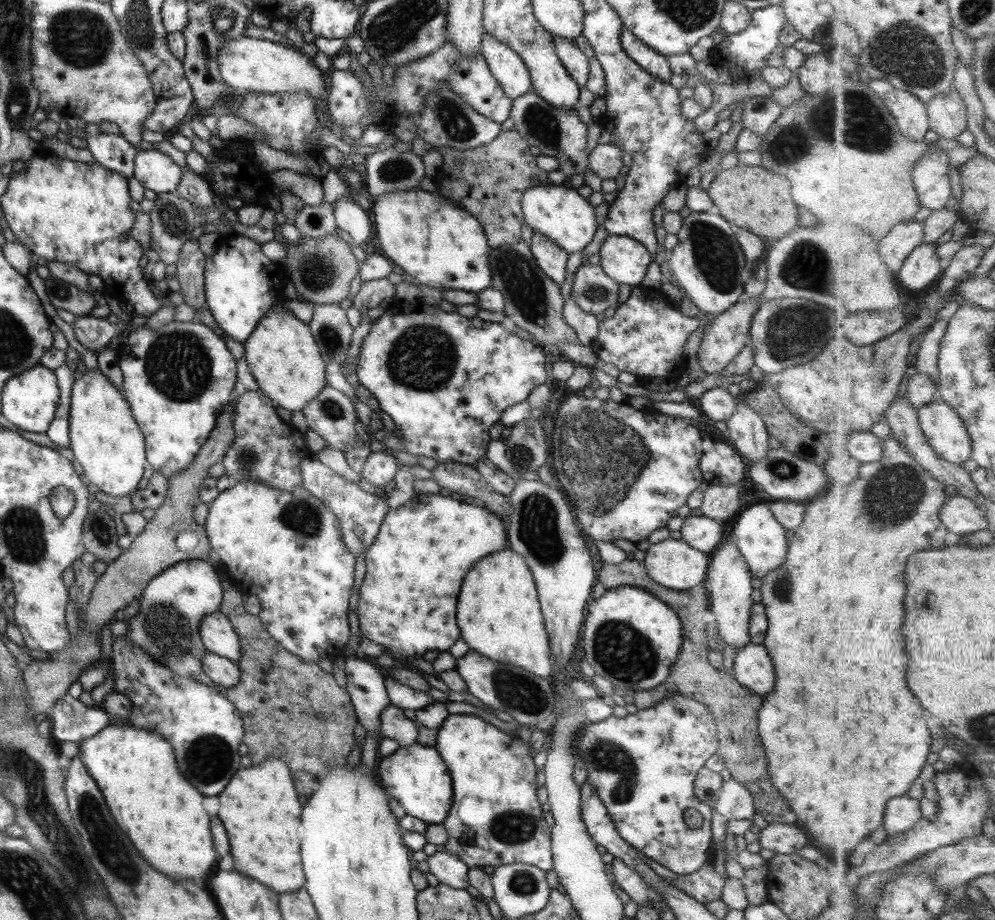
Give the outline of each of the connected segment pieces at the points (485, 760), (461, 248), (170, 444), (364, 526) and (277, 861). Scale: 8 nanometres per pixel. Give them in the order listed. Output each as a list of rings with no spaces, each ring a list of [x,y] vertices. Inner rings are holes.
[[[449,713],[437,729],[434,747],[452,781],[452,805],[442,822],[447,831],[447,840],[443,844],[446,853],[462,860],[469,869],[471,864],[490,870],[496,866],[522,862],[523,865],[536,866],[544,873],[552,870],[550,826],[543,820],[543,810],[535,797],[536,769],[528,744],[521,742],[514,733],[503,733],[475,715]],[[475,836],[481,836],[487,842],[487,852],[471,862],[467,848]]]
[[[402,190],[401,192],[388,192],[379,197],[372,206],[373,222],[375,222],[375,236],[383,256],[397,264],[405,274],[415,278],[415,283],[425,284],[431,288],[444,290],[463,290],[478,293],[490,287],[491,271],[489,270],[490,246],[486,241],[485,233],[480,222],[453,206],[449,200],[437,193],[423,190]]]
[[[194,319],[189,322],[171,321],[169,324],[164,324],[159,328],[148,329],[147,327],[136,327],[131,330],[127,336],[122,338],[122,344],[117,349],[118,365],[122,372],[122,395],[128,402],[131,409],[131,414],[143,433],[144,451],[147,465],[162,474],[166,479],[173,476],[176,472],[187,468],[192,462],[201,445],[207,440],[209,433],[213,430],[217,415],[222,411],[224,404],[229,400],[233,390],[237,388],[236,380],[236,360],[227,350],[224,340],[215,334],[215,332],[203,323]]]
[[[315,456],[303,457],[299,461],[301,471],[300,484],[302,487],[319,499],[321,506],[325,506],[337,520],[339,530],[341,530],[341,540],[347,549],[354,554],[354,560],[358,557],[361,549],[371,546],[373,538],[381,526],[381,522],[388,512],[387,504],[381,499],[377,499],[374,494],[369,494],[361,490],[357,483],[343,479],[327,466],[317,461]]]
[[[266,758],[257,766],[239,768],[217,798],[217,818],[225,826],[229,848],[235,856],[235,870],[277,894],[301,888],[305,877],[299,856],[299,840],[295,836],[301,804],[287,765],[278,758]]]

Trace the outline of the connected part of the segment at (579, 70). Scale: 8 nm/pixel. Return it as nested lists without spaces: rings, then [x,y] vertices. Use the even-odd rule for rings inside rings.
[[[551,35],[551,42],[553,42],[555,56],[565,68],[567,75],[576,82],[579,89],[585,87],[589,75],[587,56],[577,49],[573,40],[569,41],[568,39]]]

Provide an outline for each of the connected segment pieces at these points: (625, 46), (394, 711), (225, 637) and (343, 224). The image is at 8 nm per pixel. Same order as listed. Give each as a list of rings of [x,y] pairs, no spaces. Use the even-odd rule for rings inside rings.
[[[623,26],[621,36],[619,36],[619,45],[621,45],[625,55],[633,60],[644,72],[664,83],[668,82],[671,70],[666,58],[634,38],[625,26]]]
[[[391,704],[387,705],[381,711],[379,720],[381,738],[391,738],[399,747],[409,746],[416,742],[419,725],[407,719],[400,708]]]
[[[218,610],[201,617],[199,639],[206,651],[228,658],[236,664],[239,658],[239,639],[227,617]]]
[[[337,198],[332,202],[336,228],[344,230],[358,245],[369,236],[369,218],[367,211],[361,209],[353,200]]]

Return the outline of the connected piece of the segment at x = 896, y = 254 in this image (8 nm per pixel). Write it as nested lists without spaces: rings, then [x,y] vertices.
[[[915,220],[905,221],[899,224],[896,224],[891,232],[880,240],[880,253],[884,258],[884,261],[888,263],[889,268],[894,270],[897,274],[902,266],[905,264],[909,255],[917,248],[924,243],[924,224],[923,222],[917,222]]]

